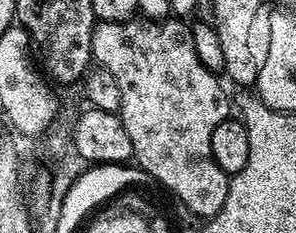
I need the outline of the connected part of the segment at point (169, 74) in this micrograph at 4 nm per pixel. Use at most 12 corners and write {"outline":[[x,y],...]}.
{"outline":[[180,17],[100,21],[132,159],[196,215],[228,95]]}

